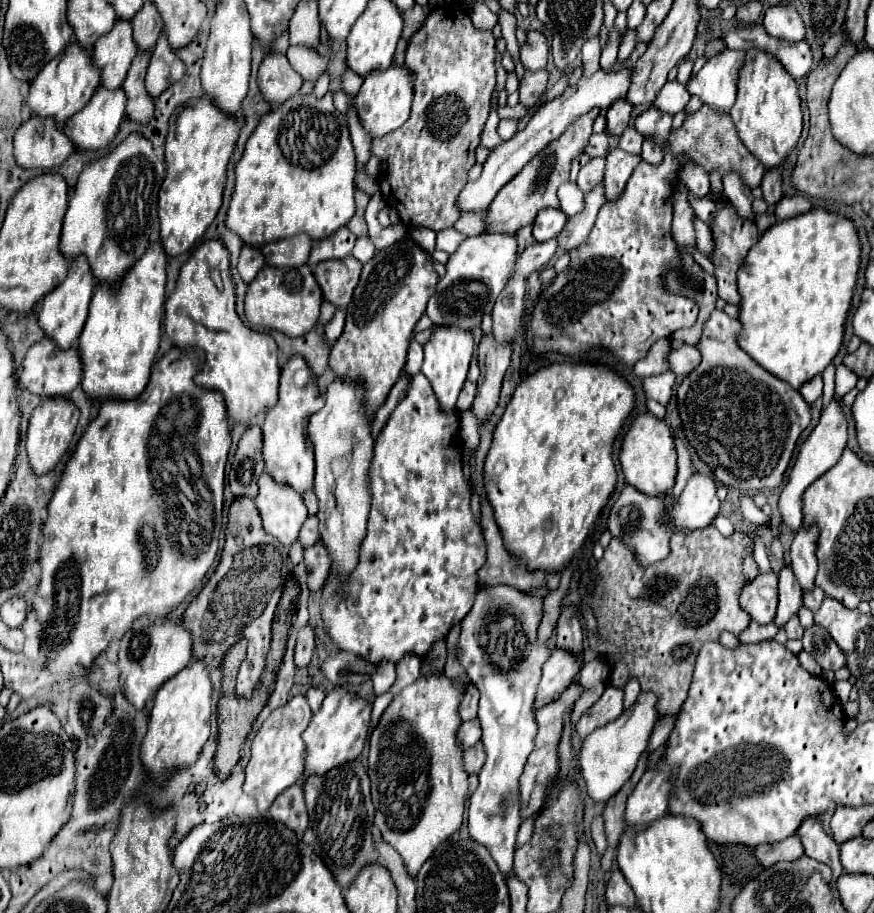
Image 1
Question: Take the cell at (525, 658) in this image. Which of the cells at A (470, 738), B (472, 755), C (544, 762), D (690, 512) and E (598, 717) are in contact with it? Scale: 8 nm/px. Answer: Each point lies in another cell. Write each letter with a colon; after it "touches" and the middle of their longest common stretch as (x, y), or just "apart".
A: touches (481, 727)
B: touches (485, 756)
C: touches (524, 765)
D: apart
E: apart

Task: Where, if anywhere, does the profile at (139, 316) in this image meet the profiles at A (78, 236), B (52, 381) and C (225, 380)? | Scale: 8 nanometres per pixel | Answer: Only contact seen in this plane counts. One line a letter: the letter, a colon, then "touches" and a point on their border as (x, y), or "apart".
A: touches (132, 265)
B: touches (82, 363)
C: touches (162, 320)

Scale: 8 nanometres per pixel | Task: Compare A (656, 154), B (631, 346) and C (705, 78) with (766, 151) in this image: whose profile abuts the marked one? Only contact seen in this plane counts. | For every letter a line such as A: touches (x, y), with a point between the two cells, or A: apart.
A: apart
B: touches (744, 143)
C: touches (736, 81)

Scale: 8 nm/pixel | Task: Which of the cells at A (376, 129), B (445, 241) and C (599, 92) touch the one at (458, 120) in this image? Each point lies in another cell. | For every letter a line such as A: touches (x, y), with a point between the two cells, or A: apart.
A: touches (410, 107)
B: touches (444, 229)
C: touches (458, 197)

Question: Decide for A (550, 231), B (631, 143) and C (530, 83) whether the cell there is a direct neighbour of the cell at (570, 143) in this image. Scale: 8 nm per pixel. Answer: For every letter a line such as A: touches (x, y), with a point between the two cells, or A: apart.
A: touches (541, 210)
B: apart
C: apart

